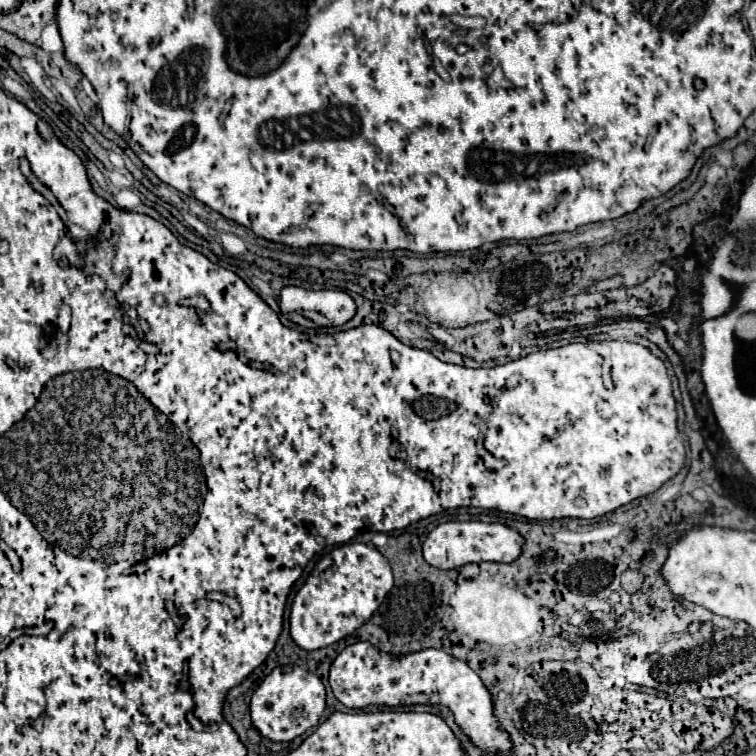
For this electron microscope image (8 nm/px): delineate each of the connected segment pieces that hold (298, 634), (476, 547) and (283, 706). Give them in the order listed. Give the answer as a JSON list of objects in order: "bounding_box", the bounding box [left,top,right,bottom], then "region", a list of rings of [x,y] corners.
[{"bounding_box":[290,544,394,650],"region":[[[344,544],[330,552],[330,558],[332,566],[320,576],[310,576],[292,600],[290,636],[302,650],[318,650],[352,634],[376,612],[394,586],[390,564],[376,548]]]},{"bounding_box":[424,522,524,568],"region":[[[444,522],[436,526],[424,542],[424,560],[436,568],[458,568],[470,562],[514,562],[522,554],[524,538],[506,524],[484,522]]]},{"bounding_box":[250,668,326,742],"region":[[[274,668],[256,688],[250,702],[250,714],[254,726],[262,736],[276,742],[290,742],[296,736],[304,734],[308,728],[316,726],[324,708],[326,708],[324,684],[316,674],[310,674],[306,670]]]}]

